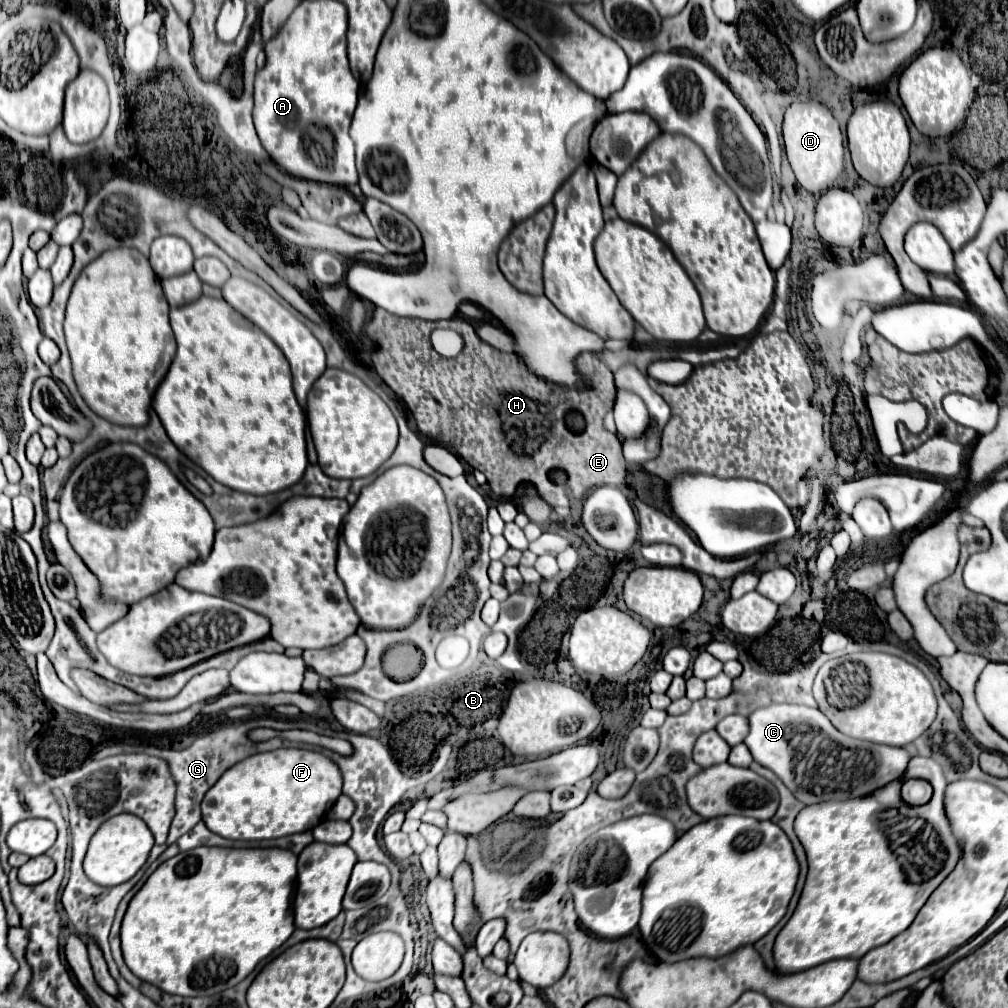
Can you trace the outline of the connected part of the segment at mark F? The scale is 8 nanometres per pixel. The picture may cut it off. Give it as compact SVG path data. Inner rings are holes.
M304 749L256 753L224 773L212 793L204 795L202 821L212 833L232 841L278 839L316 827L340 793L340 769L322 753Z

